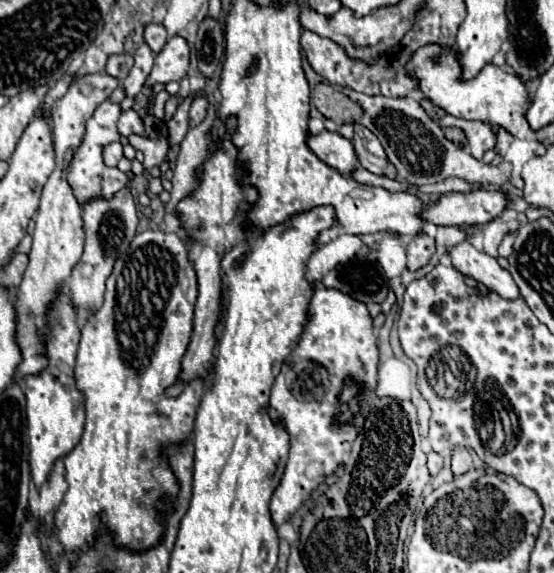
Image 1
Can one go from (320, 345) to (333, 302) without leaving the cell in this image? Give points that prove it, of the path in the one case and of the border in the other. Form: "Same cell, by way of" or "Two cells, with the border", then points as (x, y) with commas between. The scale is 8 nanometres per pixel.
Same cell, by way of (336, 339)

